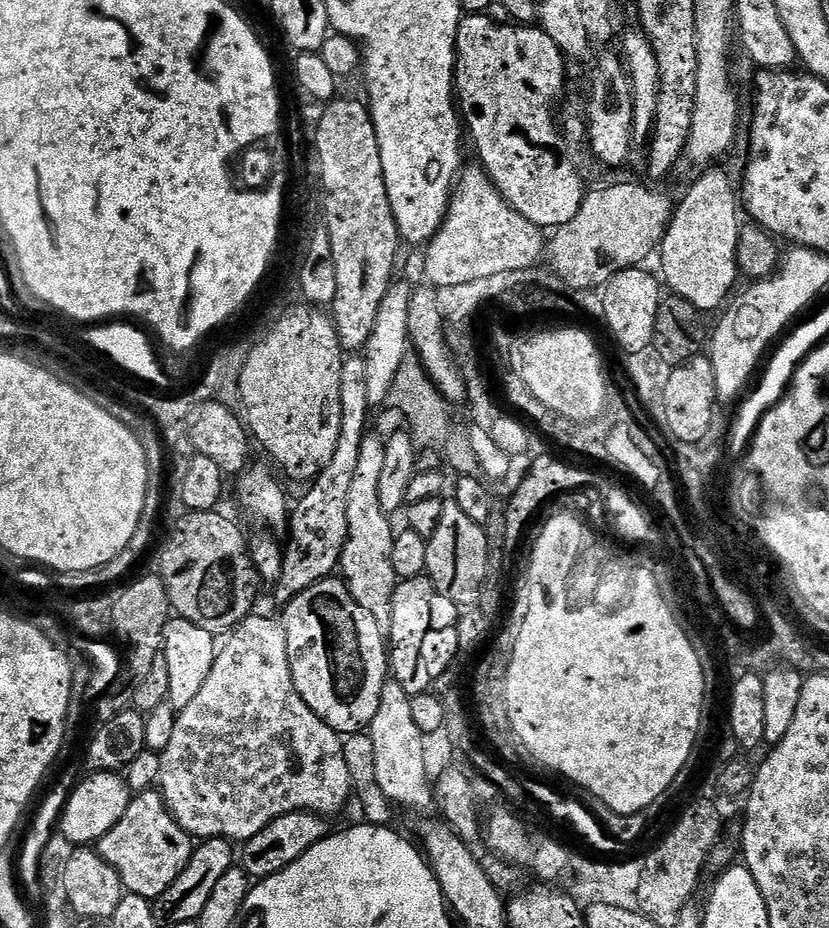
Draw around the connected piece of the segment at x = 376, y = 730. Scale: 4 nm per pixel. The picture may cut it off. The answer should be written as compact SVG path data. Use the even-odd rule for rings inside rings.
M396 680L384 684L379 699L378 714L371 720L368 733L374 748L375 782L382 788L389 801L418 812L433 811L435 795L431 779L428 780L428 766L424 750L424 735L414 723L412 701L407 689Z

